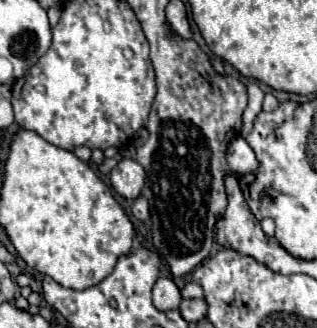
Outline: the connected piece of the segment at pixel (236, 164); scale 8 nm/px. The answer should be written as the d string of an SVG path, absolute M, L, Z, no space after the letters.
M241 136L233 138L233 142L227 148L227 164L233 174L247 174L257 168L257 158Z

